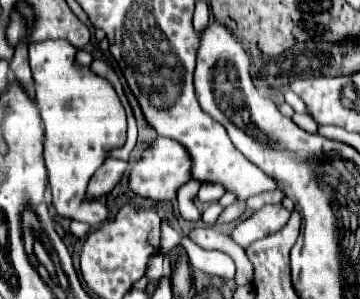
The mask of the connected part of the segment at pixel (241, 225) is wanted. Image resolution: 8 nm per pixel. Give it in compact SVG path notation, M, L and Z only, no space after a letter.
M265 205L263 209L251 213L245 221L239 221L231 231L231 239L245 249L253 241L279 231L287 221L289 211L283 205Z

